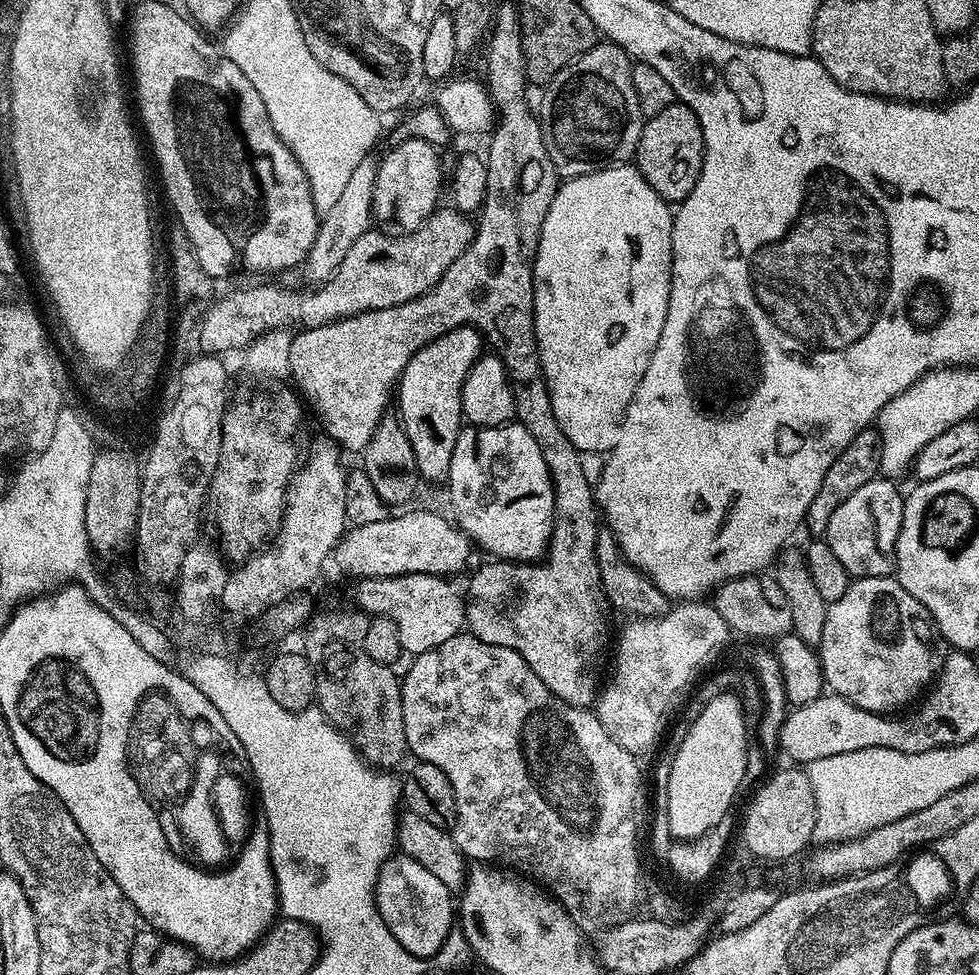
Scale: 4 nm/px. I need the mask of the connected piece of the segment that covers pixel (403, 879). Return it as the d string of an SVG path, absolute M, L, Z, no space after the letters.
M393 854L381 865L376 879L376 905L390 934L394 934L401 946L415 956L439 954L448 932L454 928L453 893L442 886L430 870L403 854Z

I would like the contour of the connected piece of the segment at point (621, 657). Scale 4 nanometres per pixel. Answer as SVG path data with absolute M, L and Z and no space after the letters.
M676 602L666 614L632 618L627 623L616 644L612 677L601 687L594 711L622 750L641 754L661 743L673 723L672 715L683 706L696 679L727 646L730 629L708 602Z

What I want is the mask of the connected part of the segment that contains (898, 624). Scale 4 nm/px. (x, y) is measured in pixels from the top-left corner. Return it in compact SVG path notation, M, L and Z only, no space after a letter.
M892 576L853 579L846 594L828 606L826 626L822 626L822 642L818 646L820 665L824 671L825 685L835 695L849 700L867 712L892 714L903 704L919 701L922 693L935 681L942 663L941 653L936 653L936 640L932 616Z

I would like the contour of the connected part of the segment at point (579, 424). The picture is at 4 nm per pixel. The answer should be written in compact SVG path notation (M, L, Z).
M631 163L614 164L611 168L594 170L590 174L565 179L557 187L554 202L550 202L550 210L546 210L546 222L542 222L538 254L534 262L534 334L540 355L540 365L554 406L554 418L558 418L558 426L562 426L562 434L566 434L566 438L574 442L574 446L580 453L611 452L618 442L620 421L623 420L634 398L634 390L638 390L638 382L642 382L642 374L646 374L646 366L650 366L650 358L658 346L658 338L662 338L662 326L666 326L666 310L670 306L672 285L673 215L673 209L666 206L666 201L654 191L650 182L646 182L640 169Z

